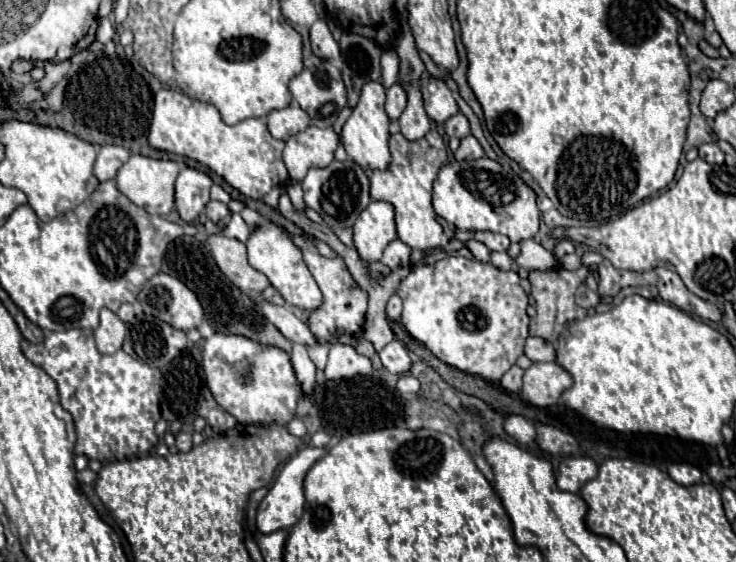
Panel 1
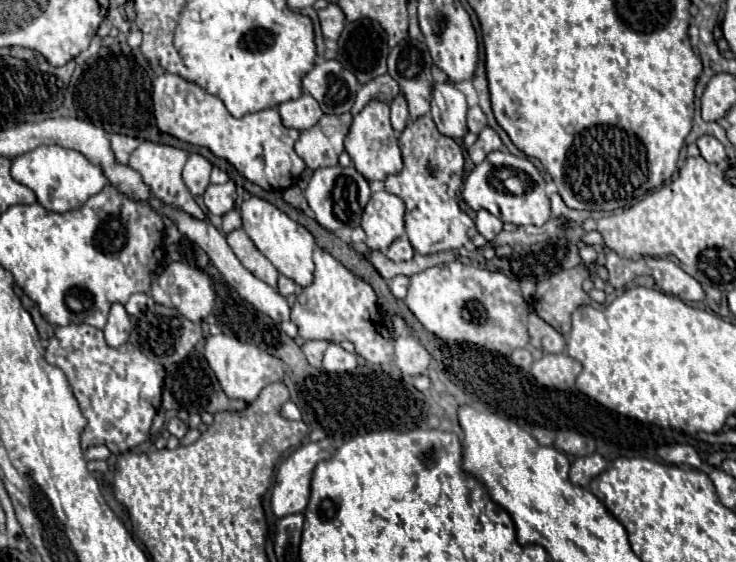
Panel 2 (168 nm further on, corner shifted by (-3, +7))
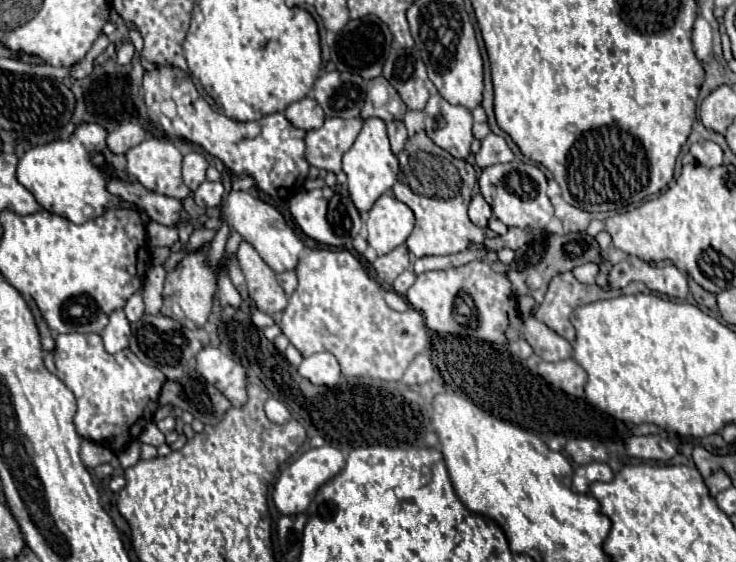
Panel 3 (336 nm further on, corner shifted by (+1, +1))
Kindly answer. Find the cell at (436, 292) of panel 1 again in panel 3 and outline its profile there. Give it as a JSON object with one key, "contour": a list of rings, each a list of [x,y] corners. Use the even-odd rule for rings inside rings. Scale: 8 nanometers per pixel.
{"contour":[[[486,262],[424,272],[408,290],[406,300],[424,316],[426,326],[438,334],[472,336],[492,344],[512,344],[522,338],[522,320],[510,280],[494,272]]]}

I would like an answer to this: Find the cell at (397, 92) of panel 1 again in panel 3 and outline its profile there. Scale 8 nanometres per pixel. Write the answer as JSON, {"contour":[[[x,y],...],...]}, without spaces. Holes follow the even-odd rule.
{"contour":[[[394,120],[388,124],[388,138],[390,138],[390,146],[392,146],[392,152],[398,154],[408,138],[406,134],[406,126],[402,120]]]}

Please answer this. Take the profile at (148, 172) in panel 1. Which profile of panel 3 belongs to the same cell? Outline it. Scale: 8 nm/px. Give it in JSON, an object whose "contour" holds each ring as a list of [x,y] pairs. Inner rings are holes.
{"contour":[[[148,138],[142,144],[138,144],[132,150],[128,150],[126,152],[126,160],[128,160],[126,172],[132,178],[136,178],[144,188],[148,188],[152,192],[158,192],[158,194],[164,194],[164,196],[178,198],[178,200],[184,200],[184,198],[190,196],[188,186],[182,182],[182,170],[180,170],[182,168],[182,154],[168,140]]]}

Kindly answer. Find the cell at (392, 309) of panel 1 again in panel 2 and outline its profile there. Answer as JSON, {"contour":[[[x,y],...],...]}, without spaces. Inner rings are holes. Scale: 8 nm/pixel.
{"contour":[[[394,276],[390,280],[390,290],[396,298],[404,298],[406,296],[406,290],[408,290],[408,284],[410,284],[410,278],[408,276]]]}

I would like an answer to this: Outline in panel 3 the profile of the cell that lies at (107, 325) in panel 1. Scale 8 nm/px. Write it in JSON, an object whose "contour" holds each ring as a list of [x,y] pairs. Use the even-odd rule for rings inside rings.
{"contour":[[[114,310],[110,314],[110,322],[102,332],[104,346],[110,354],[116,354],[124,348],[128,348],[128,336],[130,336],[130,322],[126,320],[122,310]]]}

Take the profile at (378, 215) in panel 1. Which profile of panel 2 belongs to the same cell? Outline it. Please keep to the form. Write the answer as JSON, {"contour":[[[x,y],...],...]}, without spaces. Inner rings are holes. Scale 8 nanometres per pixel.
{"contour":[[[380,190],[380,192],[374,192],[370,196],[370,202],[368,206],[364,208],[364,214],[362,214],[362,228],[368,236],[366,244],[370,250],[380,250],[380,252],[386,252],[386,248],[404,234],[404,200],[398,198],[396,194],[390,194],[386,190]]]}

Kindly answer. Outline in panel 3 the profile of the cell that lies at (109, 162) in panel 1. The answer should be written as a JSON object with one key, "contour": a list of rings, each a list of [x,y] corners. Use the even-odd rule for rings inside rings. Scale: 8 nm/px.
{"contour":[[[124,122],[118,130],[110,132],[106,138],[108,150],[112,154],[126,154],[130,148],[138,146],[146,138],[146,132],[140,124],[134,122]]]}

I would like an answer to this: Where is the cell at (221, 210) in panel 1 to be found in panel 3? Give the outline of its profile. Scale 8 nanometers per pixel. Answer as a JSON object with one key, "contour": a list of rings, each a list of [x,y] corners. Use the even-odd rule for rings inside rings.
{"contour":[[[202,182],[200,188],[194,192],[194,200],[198,206],[214,208],[220,206],[224,200],[224,186],[220,182]]]}

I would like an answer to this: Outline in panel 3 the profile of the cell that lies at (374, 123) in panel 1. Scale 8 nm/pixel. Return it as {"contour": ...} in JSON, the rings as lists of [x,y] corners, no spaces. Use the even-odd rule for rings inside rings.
{"contour":[[[380,118],[364,120],[362,132],[358,134],[354,146],[344,154],[342,162],[344,162],[344,172],[348,176],[350,196],[360,212],[368,212],[374,206],[374,202],[378,200],[378,196],[388,192],[394,186],[394,182],[398,180],[398,172],[400,172],[398,158],[390,150],[386,124]]]}

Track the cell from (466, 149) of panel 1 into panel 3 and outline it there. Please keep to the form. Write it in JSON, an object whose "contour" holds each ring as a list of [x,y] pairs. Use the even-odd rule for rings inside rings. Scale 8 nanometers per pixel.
{"contour":[[[488,134],[482,140],[480,152],[476,154],[476,164],[480,168],[492,166],[492,164],[504,164],[504,162],[512,162],[512,160],[514,160],[514,154],[508,148],[506,140],[500,138],[500,136],[496,136],[496,134]]]}

